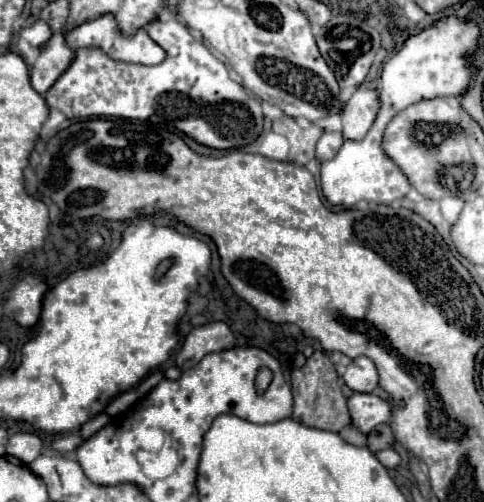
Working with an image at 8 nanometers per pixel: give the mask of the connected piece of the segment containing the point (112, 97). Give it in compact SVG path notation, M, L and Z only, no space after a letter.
M155 20L147 26L147 34L165 50L167 58L157 66L143 64L127 64L119 60L111 60L99 48L75 48L73 60L69 68L57 78L57 82L47 90L45 100L51 108L61 110L69 120L73 118L91 118L91 116L115 116L127 120L139 120L149 124L163 124L177 128L191 136L195 142L215 148L215 150L231 150L253 144L263 132L263 114L261 104L249 98L243 86L231 80L229 70L223 62L219 62L193 34L187 26L177 20Z

